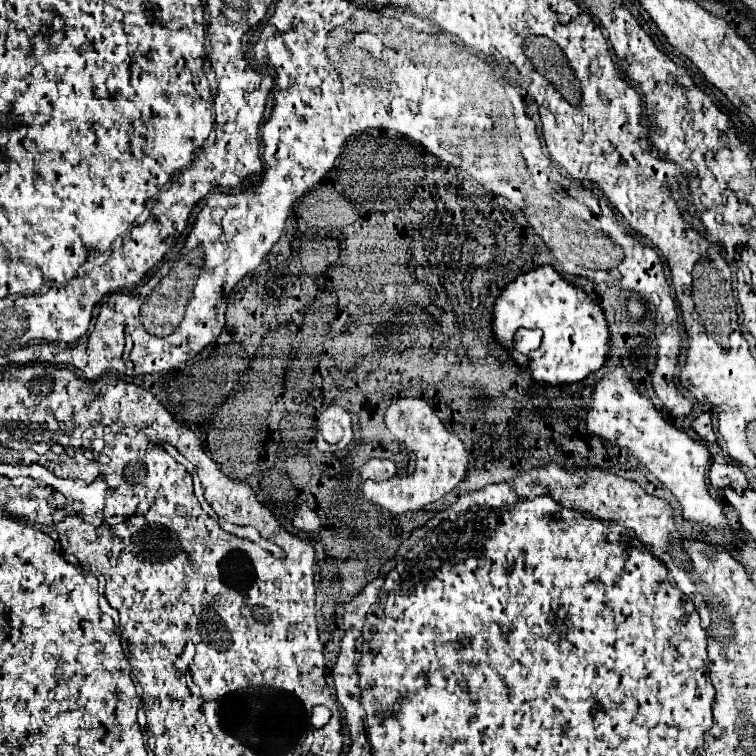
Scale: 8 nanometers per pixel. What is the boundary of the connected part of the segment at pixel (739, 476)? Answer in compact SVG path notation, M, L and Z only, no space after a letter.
M717 460L713 462L713 468L709 468L709 480L711 484L719 484L723 482L731 482L731 486L737 492L743 492L747 488L747 478L743 474L743 470L739 466L731 466L731 464L719 464Z

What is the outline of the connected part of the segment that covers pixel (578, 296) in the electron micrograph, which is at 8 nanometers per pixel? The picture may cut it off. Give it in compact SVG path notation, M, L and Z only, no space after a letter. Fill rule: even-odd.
M551 266L519 274L501 290L493 306L491 334L495 342L509 352L521 372L533 374L533 382L547 386L571 384L573 380L581 382L591 372L599 370L603 366L603 358L607 356L609 342L603 310L585 292L565 282ZM519 326L543 330L541 348L537 352L523 356L513 350L513 334Z

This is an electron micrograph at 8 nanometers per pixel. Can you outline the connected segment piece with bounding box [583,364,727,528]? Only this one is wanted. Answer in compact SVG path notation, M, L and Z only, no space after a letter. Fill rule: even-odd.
M621 364L611 368L611 372L607 372L593 386L583 422L589 436L597 436L621 450L627 450L645 468L649 468L675 494L683 506L685 520L697 520L709 528L727 528L723 508L709 496L705 484L705 468L711 458L705 444L669 424L653 406L653 402L637 390L637 384L633 384L631 376Z

